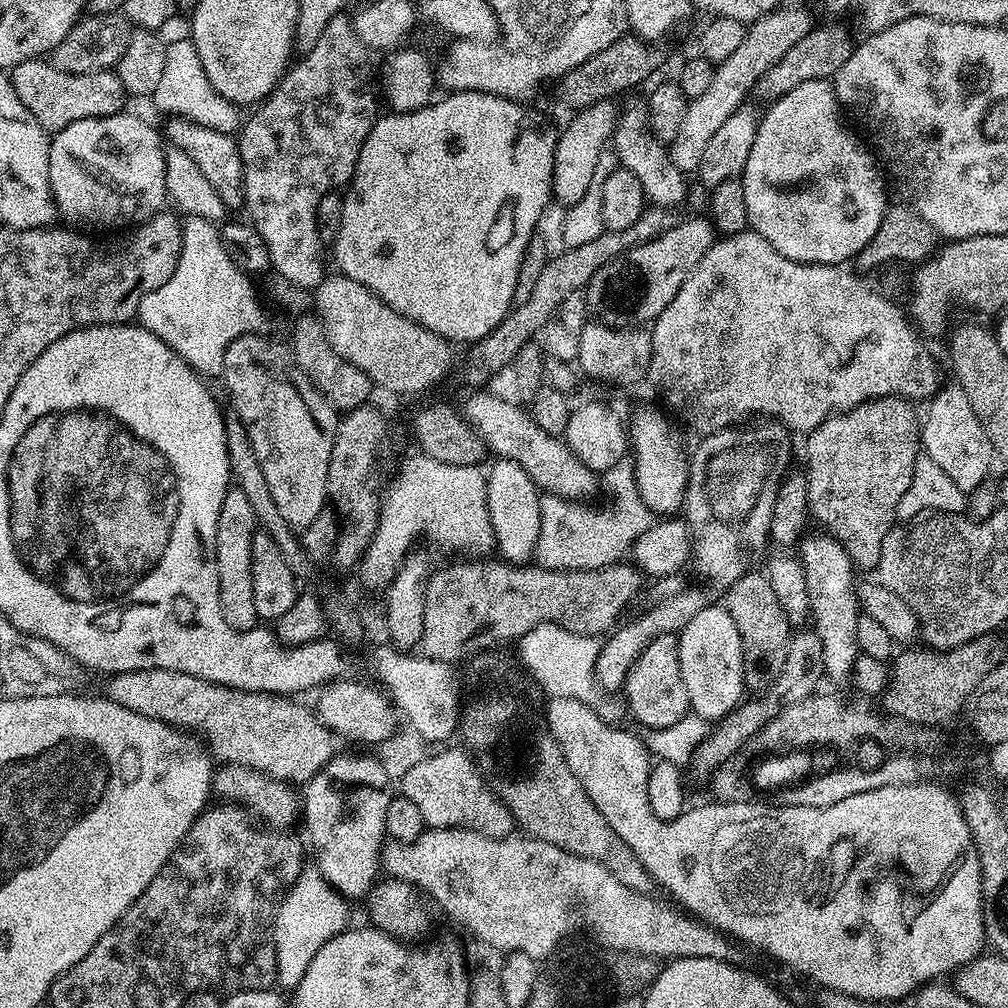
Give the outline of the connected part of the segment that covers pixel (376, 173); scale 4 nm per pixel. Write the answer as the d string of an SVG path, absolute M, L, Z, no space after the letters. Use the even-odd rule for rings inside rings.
M453 92L444 94L441 100L433 99L424 108L413 112L393 111L390 116L381 115L370 134L366 134L366 142L362 142L354 174L343 193L342 230L338 230L334 245L336 264L340 267L337 269L343 275L354 278L354 282L366 286L366 290L373 292L398 314L410 318L415 324L421 324L423 328L438 334L446 341L475 342L490 334L497 321L503 319L512 308L514 282L518 282L518 266L522 262L522 254L537 231L536 223L539 222L544 207L547 206L548 200L550 204L553 199L552 175L558 132L557 129L552 129L552 124L546 117L539 116L534 109L528 107L532 106L525 106L489 92Z

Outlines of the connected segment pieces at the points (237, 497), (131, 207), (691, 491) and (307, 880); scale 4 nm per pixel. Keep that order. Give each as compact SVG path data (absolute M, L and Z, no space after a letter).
M235 486L229 487L222 498L222 510L218 510L216 531L216 573L218 574L218 606L222 606L222 618L226 626L239 632L249 632L257 627L254 610L254 578L250 574L250 546L258 530L256 515L250 507L250 498Z
M128 115L86 118L51 137L48 177L59 219L65 225L76 230L123 229L143 224L165 207L165 141L142 117Z
M771 418L761 419L759 422L753 424L756 424L753 428L744 428L748 426L729 426L725 428L723 432L707 433L707 435L701 439L704 441L697 446L696 453L694 453L693 456L691 454L690 463L688 464L688 484L682 505L682 516L692 532L692 560L694 561L694 565L696 564L697 570L700 571L714 587L720 588L720 590L727 590L735 580L753 571L753 569L759 565L756 563L759 562L760 555L762 555L761 560L765 555L764 547L769 547L770 544L768 531L770 530L770 518L774 510L774 498L778 494L778 486L781 480L783 480L790 471L790 465L788 465L788 463L792 460L791 438L793 439L793 437L790 435L789 429Z
M315 866L305 867L300 877L283 893L276 909L276 918L272 922L272 941L276 951L276 984L281 989L297 988L314 954L326 942L330 942L330 938L349 927L348 904L349 901L330 886L328 879Z

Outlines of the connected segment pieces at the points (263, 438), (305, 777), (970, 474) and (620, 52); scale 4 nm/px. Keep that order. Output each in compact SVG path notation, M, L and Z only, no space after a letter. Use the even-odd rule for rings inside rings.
M251 332L242 338L234 338L234 342L230 342L230 346L224 355L223 380L225 386L228 387L229 394L232 395L232 404L236 407L233 408L234 415L244 423L246 430L250 434L250 446L254 446L254 454L258 458L258 466L262 466L262 474L266 478L266 486L270 486L270 498L274 498L274 502L278 505L278 510L282 514L282 518L286 518L286 522L294 530L302 530L306 526L310 526L310 522L314 522L314 518L318 518L318 514L325 511L326 501L328 500L330 450L334 446L334 434L336 433L336 425L338 423L336 409L332 407L330 402L326 402L326 398L313 386L310 378L306 378L306 374L302 374L302 370L296 364L296 359L292 356L291 347L287 343L279 344L278 341L271 340L268 334Z
M134 670L133 672L114 672L107 677L107 699L118 706L126 706L126 710L134 710L134 714L149 716L170 724L173 728L187 730L206 741L211 755L217 761L226 764L241 764L259 772L283 780L292 786L307 784L318 770L322 770L337 755L337 737L325 726L311 707L303 708L295 704L295 699L274 692L247 692L230 686L222 686L214 682L206 682L202 678L194 678L194 674L182 674L174 670Z
M952 382L950 384L949 388L947 386L941 387L936 395L927 401L926 407L928 407L928 413L925 416L923 413L922 427L920 430L922 452L929 455L934 460L934 463L938 465L939 469L955 485L960 486L964 492L969 493L974 490L974 486L978 486L984 480L989 479L991 472L988 471L992 468L994 453L991 440L987 436L986 430L983 429L982 423L975 416L974 410L971 409L970 401L966 398L966 394L958 383Z
M635 34L619 36L606 50L594 54L586 62L582 62L574 70L570 70L558 81L560 96L572 107L572 110L588 108L599 100L619 97L619 92L627 88L636 88L647 76L652 76L664 64L664 52L661 45L640 39Z

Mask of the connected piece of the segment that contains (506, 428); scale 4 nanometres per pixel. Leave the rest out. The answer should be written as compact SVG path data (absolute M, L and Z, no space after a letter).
M484 390L473 391L476 392L473 396L465 398L462 415L464 421L483 438L485 449L493 457L513 459L518 462L518 465L522 466L526 474L536 483L541 493L584 502L592 498L588 496L594 495L596 488L598 492L597 473L586 467L561 437L546 434L546 430L542 430L538 422L534 422L531 411L524 409L523 412L520 409L523 407L511 399L503 400L500 396L491 396L488 392L480 391Z

